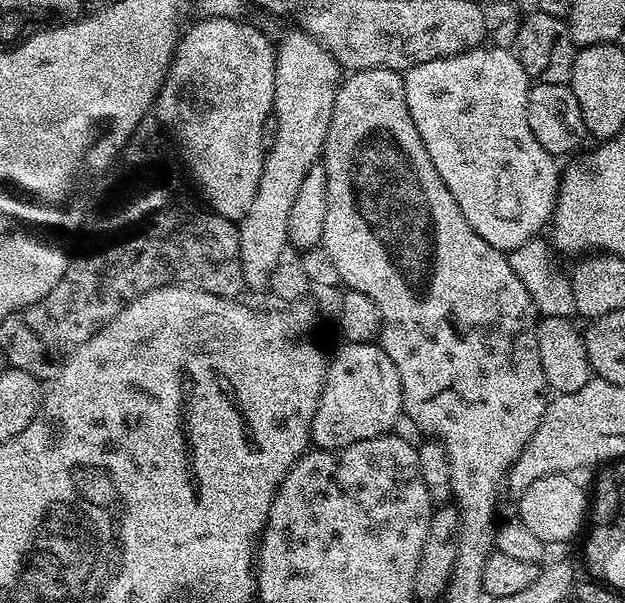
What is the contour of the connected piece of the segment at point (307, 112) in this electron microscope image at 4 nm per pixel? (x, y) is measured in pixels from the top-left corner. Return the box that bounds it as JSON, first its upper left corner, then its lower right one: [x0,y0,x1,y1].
[238,29,341,291]

